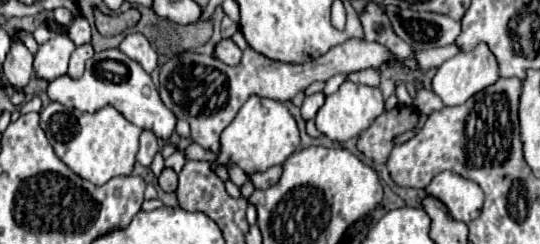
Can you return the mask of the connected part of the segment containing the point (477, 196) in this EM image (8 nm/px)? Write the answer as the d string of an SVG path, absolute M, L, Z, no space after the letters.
M450 170L438 174L426 188L426 194L442 200L450 214L462 222L478 218L484 204L482 188L476 182L466 180L464 176L458 176Z

